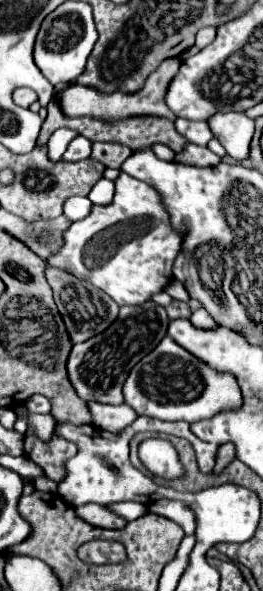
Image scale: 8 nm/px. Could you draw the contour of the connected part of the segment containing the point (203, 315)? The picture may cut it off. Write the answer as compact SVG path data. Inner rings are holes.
M198 308L194 314L192 314L192 324L196 326L196 328L214 328L216 326L216 322L212 320L212 316L204 310L204 308Z

